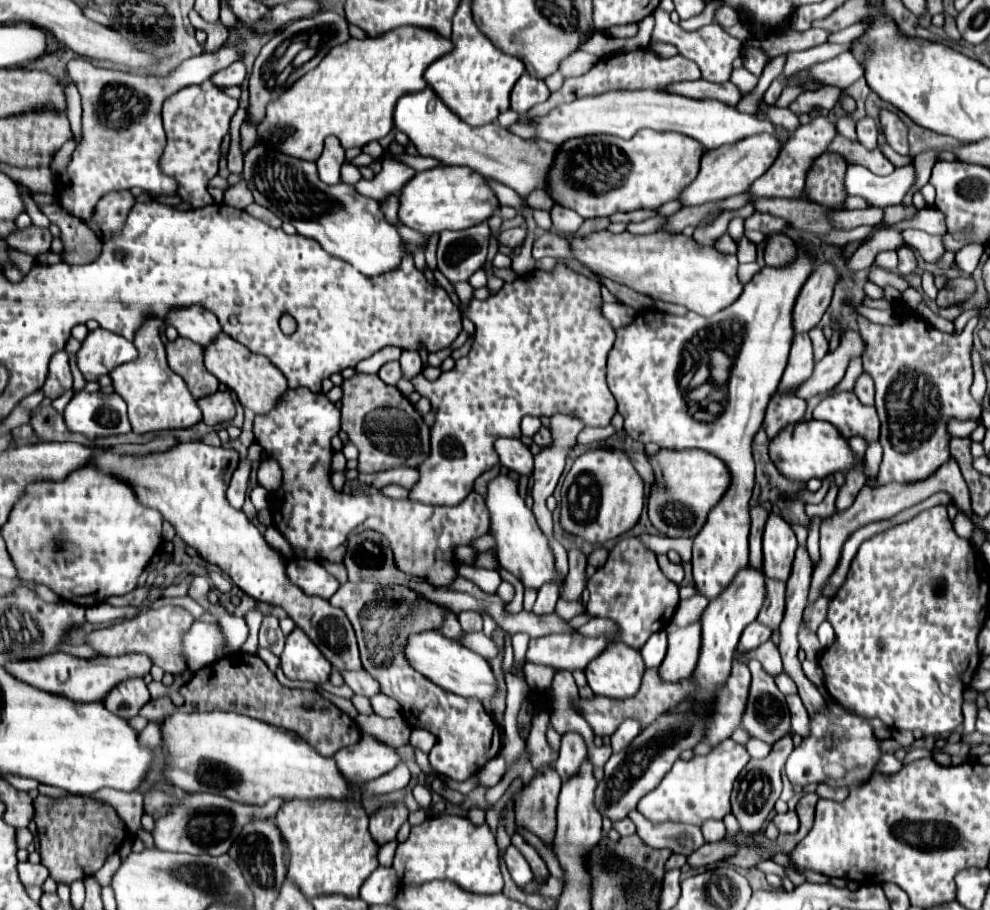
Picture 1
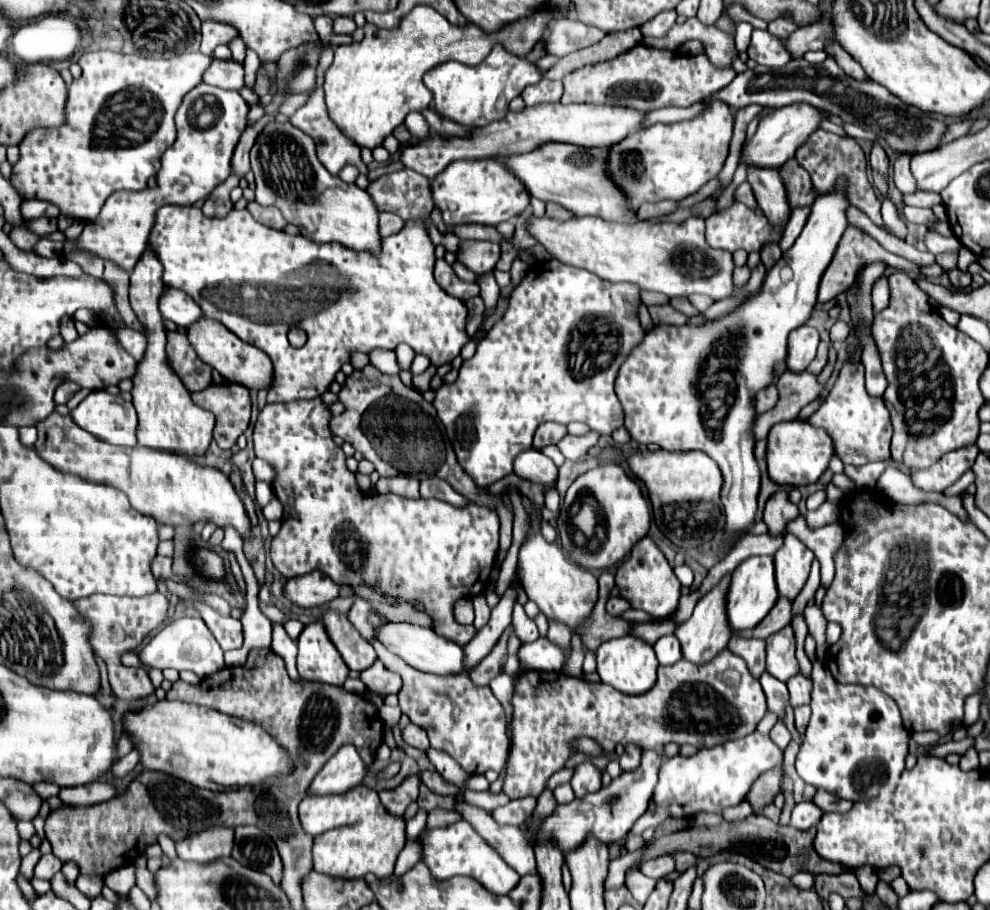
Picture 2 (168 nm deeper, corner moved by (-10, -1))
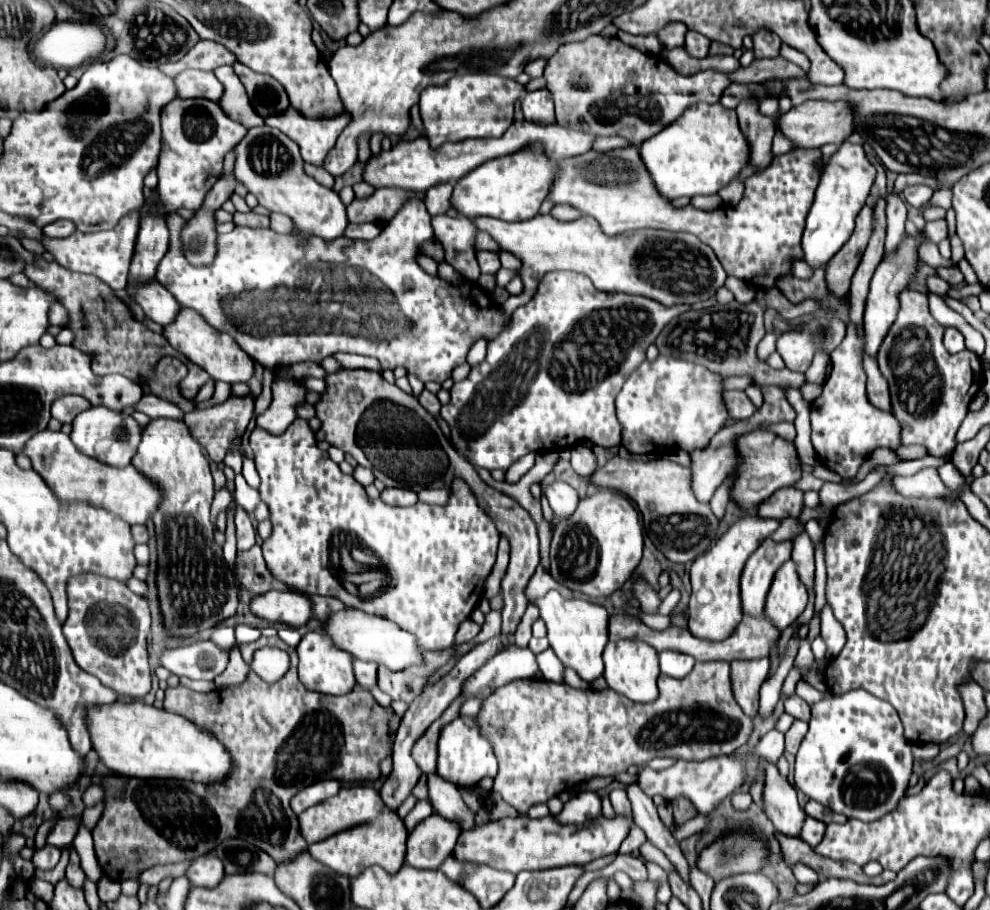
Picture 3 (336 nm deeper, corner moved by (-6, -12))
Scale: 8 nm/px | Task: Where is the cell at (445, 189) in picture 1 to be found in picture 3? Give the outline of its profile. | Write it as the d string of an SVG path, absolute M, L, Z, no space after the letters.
M522 151L520 155L506 155L492 159L458 179L450 197L450 207L456 209L466 219L494 217L508 223L532 219L540 203L548 195L548 183L552 183L552 163L550 159L540 159L532 151Z

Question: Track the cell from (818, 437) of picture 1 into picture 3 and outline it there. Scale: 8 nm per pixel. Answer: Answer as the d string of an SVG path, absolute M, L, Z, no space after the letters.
M754 431L752 435L746 435L744 439L740 439L740 455L744 455L744 463L740 463L738 467L740 477L734 483L732 497L744 509L758 507L774 491L782 487L794 487L794 483L802 477L796 445L770 431Z

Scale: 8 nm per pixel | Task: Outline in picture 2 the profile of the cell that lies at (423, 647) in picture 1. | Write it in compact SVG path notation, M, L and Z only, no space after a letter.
M386 622L378 628L374 628L374 638L380 640L390 652L400 656L406 664L412 668L418 668L422 672L432 672L432 674L460 674L464 670L464 652L458 644L438 636L432 628L416 626L416 624L394 624Z

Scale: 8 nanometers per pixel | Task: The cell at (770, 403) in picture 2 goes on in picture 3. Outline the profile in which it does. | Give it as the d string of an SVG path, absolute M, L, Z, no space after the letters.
M726 391L724 401L730 411L730 417L734 419L748 419L756 413L756 405L746 397L744 391Z

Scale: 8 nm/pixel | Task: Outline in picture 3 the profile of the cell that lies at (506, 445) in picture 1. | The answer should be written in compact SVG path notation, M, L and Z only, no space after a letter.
M554 481L554 483L540 483L544 495L548 497L549 505L553 511L551 525L556 525L558 519L566 519L568 515L572 515L572 511L576 509L578 503L578 493L564 481Z

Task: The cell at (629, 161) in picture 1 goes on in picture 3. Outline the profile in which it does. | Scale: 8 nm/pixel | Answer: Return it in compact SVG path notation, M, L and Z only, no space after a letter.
M696 103L688 107L674 123L646 139L638 151L654 187L668 201L678 197L714 195L748 165L748 145L738 129L736 111L726 109L720 103Z

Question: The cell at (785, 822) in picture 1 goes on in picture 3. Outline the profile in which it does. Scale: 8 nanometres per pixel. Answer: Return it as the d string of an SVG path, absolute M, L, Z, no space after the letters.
M806 817L804 823L802 823L802 829L800 829L800 835L798 837L804 839L806 843L810 843L812 847L816 847L822 841L824 831L826 831L826 825L824 823L820 823L820 821L812 819L812 817Z

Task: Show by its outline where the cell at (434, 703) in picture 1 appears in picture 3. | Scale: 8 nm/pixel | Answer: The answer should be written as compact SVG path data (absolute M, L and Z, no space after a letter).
M458 717L444 725L438 739L438 773L446 781L462 787L474 787L484 777L494 777L498 771L498 761L492 743L480 733L476 717Z

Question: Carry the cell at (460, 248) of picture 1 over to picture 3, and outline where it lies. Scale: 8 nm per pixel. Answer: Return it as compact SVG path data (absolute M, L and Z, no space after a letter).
M478 251L478 265L480 265L480 273L486 275L494 275L500 269L500 259L498 253L494 251Z

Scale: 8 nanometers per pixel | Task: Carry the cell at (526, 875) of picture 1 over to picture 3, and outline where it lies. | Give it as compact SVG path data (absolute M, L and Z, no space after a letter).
M430 773L428 777L428 791L430 791L430 803L436 809L438 815L444 815L444 819L458 821L462 831L468 831L476 827L474 811L462 801L458 787L444 781L440 775Z

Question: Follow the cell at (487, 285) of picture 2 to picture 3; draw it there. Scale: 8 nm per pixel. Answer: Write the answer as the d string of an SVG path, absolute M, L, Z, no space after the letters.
M480 337L474 345L472 345L472 349L470 349L470 353L468 353L468 363L470 365L474 365L474 363L478 363L478 361L482 361L484 359L484 355L486 355L486 337Z

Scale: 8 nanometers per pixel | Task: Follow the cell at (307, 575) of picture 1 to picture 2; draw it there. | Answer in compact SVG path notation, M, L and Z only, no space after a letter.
M310 572L298 578L290 578L284 584L286 600L300 608L328 604L330 600L338 598L338 590L340 586L332 584L332 580L320 572Z

